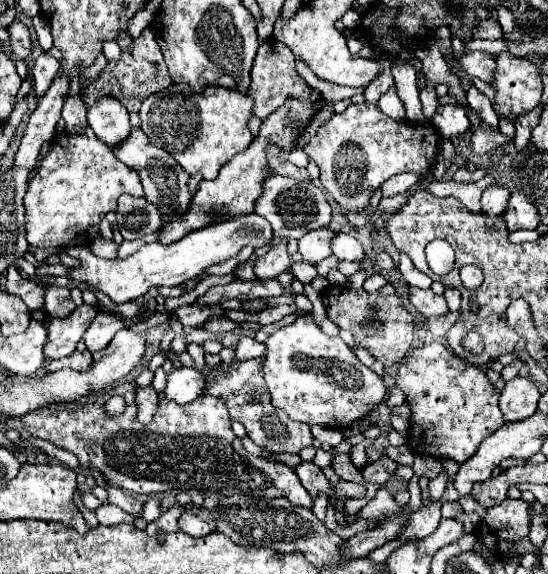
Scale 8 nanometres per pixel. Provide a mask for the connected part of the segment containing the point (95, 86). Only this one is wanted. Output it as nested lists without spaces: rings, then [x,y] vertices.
[[[147,27],[139,37],[133,39],[133,45],[127,51],[123,51],[123,55],[121,55],[121,59],[117,63],[107,63],[107,67],[103,69],[99,79],[85,87],[83,103],[89,107],[89,105],[95,103],[95,99],[99,99],[103,95],[113,95],[129,111],[139,111],[143,99],[147,99],[151,93],[157,93],[157,91],[169,87],[169,85],[171,85],[171,77],[167,73],[167,65],[163,61],[161,49],[159,49],[159,45],[155,41],[155,35]]]

